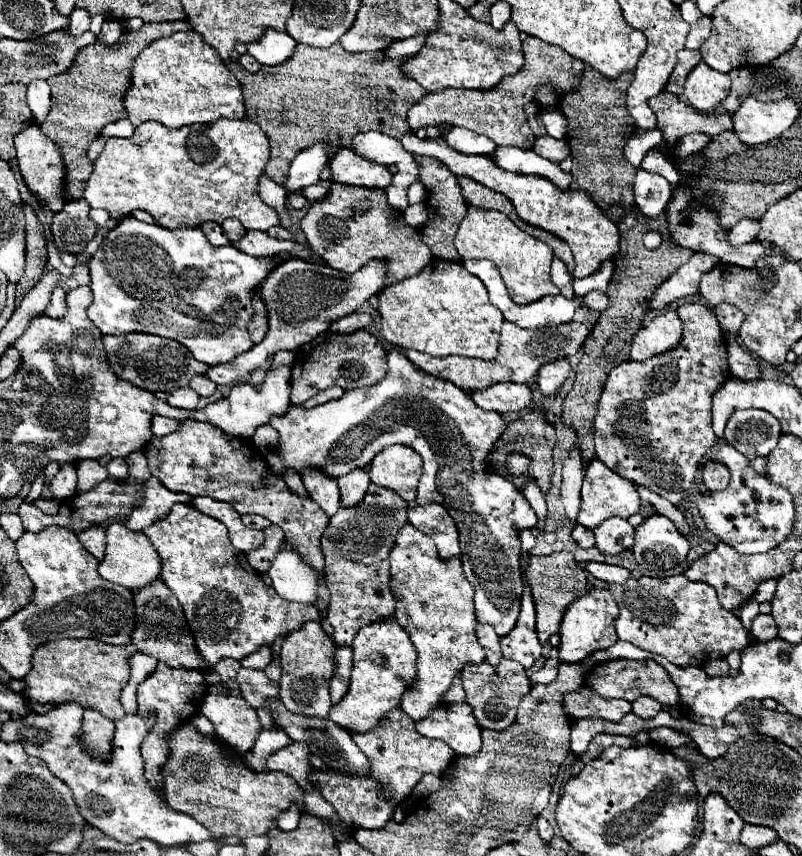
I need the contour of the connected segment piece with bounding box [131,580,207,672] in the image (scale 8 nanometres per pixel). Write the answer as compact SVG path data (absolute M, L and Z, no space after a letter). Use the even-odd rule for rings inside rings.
M161 580L153 582L143 590L137 590L133 602L135 602L135 630L131 634L131 644L137 648L137 652L149 654L155 660L173 668L199 672L207 670L207 662L203 662L203 656L199 656L199 652L195 650L195 638L185 620L179 600Z

